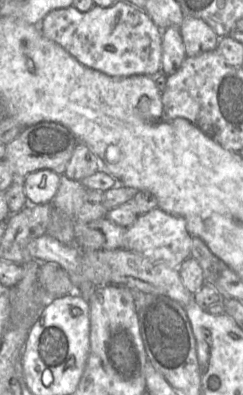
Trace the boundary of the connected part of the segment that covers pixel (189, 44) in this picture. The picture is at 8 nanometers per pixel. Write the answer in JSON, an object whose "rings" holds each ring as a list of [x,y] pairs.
{"rings":[[[184,16],[180,32],[187,57],[215,50],[220,40],[205,21],[192,16]]]}

